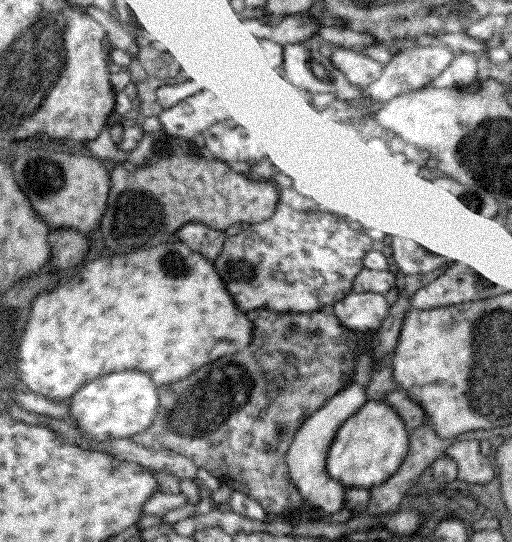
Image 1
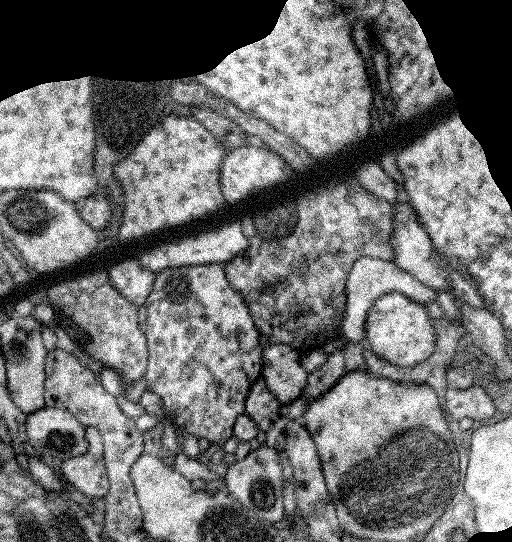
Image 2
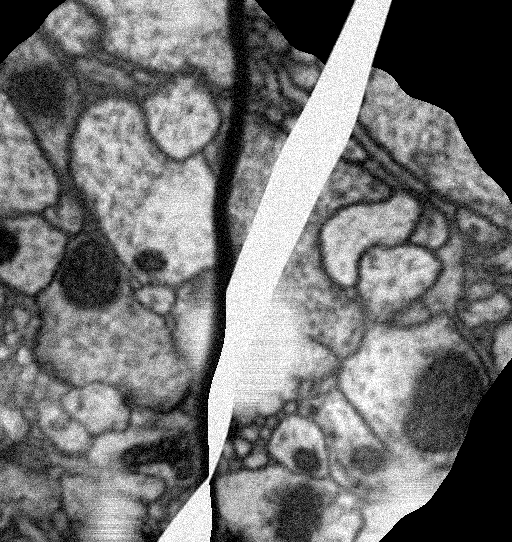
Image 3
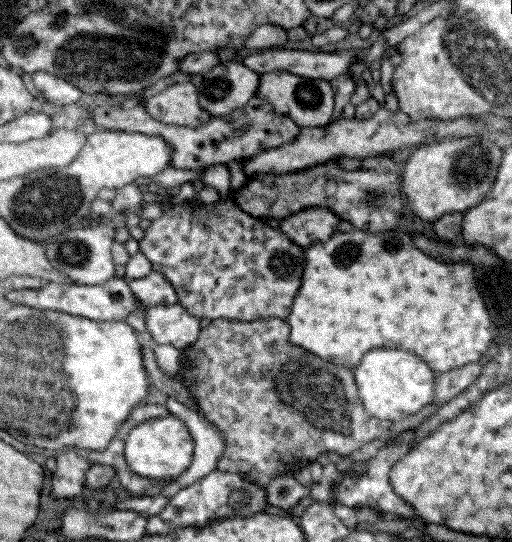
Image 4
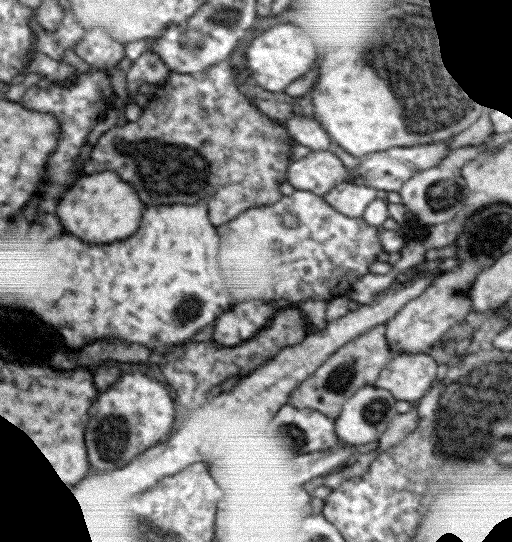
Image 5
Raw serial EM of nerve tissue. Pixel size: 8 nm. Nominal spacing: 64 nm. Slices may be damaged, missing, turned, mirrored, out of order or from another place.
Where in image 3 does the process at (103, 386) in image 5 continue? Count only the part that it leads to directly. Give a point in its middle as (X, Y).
(69, 214)

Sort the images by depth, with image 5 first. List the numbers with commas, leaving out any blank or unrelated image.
5, 4, 2, 1, 3

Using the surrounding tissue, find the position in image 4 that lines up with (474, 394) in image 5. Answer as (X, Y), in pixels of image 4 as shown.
(124, 61)

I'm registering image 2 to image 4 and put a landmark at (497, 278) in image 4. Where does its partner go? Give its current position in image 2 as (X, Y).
(114, 135)

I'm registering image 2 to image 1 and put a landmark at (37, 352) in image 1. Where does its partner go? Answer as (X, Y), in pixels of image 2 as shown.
(161, 147)

